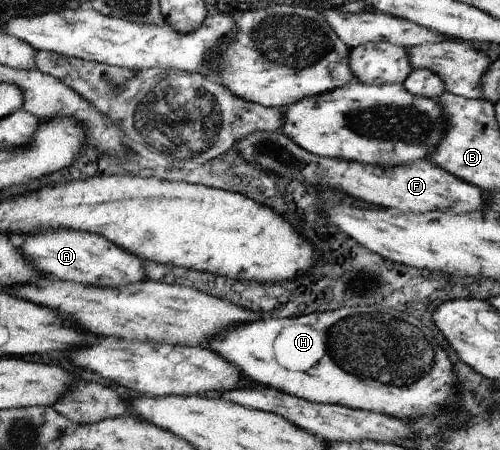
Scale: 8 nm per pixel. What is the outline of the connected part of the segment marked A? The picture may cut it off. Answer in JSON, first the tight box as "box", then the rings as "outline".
{"box":[21,231,144,288],"outline":[[[43,231],[33,235],[23,235],[21,249],[29,257],[35,267],[39,267],[45,275],[55,275],[59,279],[72,281],[83,285],[99,285],[108,288],[121,288],[129,284],[137,284],[143,279],[144,267],[139,257],[119,249],[117,245],[111,245],[107,239],[91,233],[79,233],[79,231]]]}

